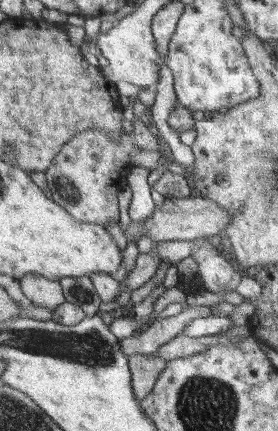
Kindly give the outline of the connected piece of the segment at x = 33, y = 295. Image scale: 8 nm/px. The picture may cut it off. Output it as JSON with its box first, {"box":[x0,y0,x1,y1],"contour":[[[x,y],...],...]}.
{"box":[17,273,66,310],"contour":[[[28,273],[17,281],[23,295],[39,307],[55,310],[66,302],[62,284],[39,274]]]}

